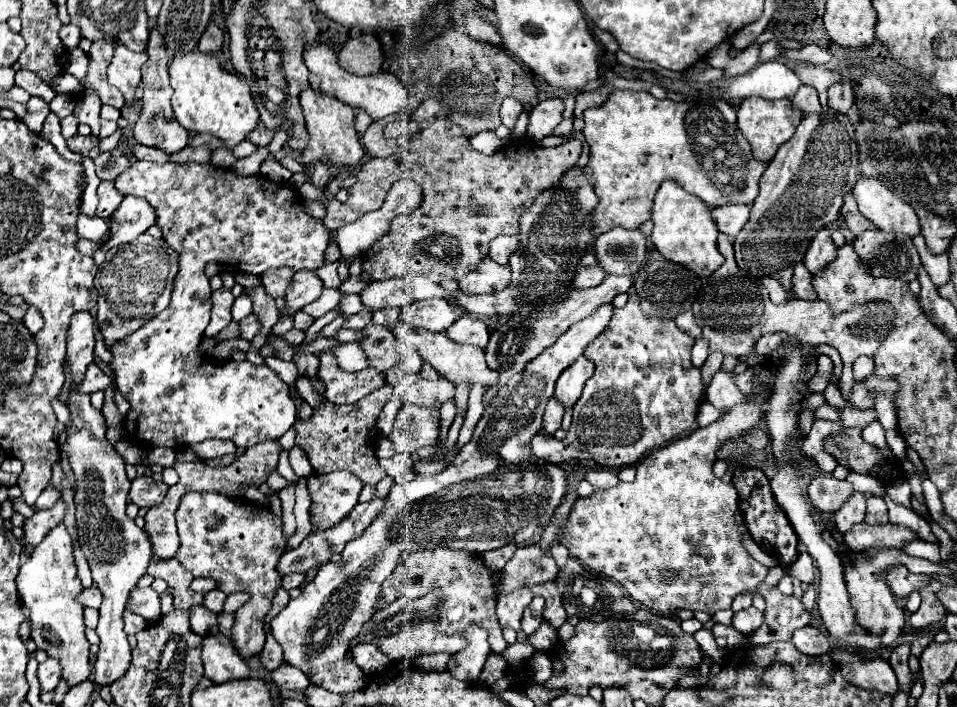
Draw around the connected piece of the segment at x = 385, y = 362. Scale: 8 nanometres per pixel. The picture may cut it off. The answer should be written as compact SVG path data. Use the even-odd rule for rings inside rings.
M370 323L362 331L360 347L368 355L369 367L380 372L385 372L394 364L398 364L398 357L395 352L395 337L392 331L388 331L382 325Z

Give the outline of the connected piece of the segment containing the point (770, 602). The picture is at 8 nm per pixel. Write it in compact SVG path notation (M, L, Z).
M760 583L756 589L766 599L766 619L764 625L752 635L750 645L768 645L772 641L790 641L794 629L810 625L812 613L804 609L802 599L790 595L782 595L776 589Z

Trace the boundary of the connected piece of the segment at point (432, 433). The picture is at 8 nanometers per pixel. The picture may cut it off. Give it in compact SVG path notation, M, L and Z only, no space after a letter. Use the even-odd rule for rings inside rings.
M404 405L394 423L390 439L398 453L416 453L422 447L436 445L440 435L440 413L428 407Z

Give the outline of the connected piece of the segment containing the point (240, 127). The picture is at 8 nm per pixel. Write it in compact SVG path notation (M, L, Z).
M198 49L176 53L170 61L170 85L174 89L174 115L188 131L212 133L224 141L224 147L232 149L236 143L246 139L248 131L258 125L258 109L250 85L236 73L224 71L214 53L202 53Z

